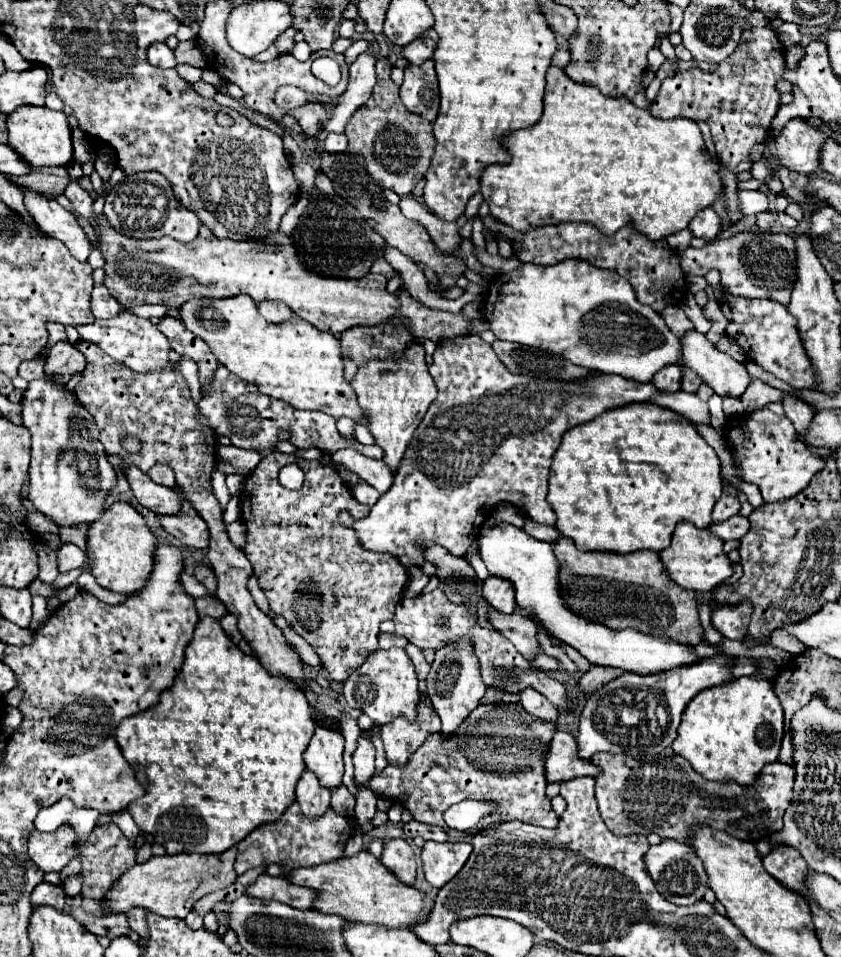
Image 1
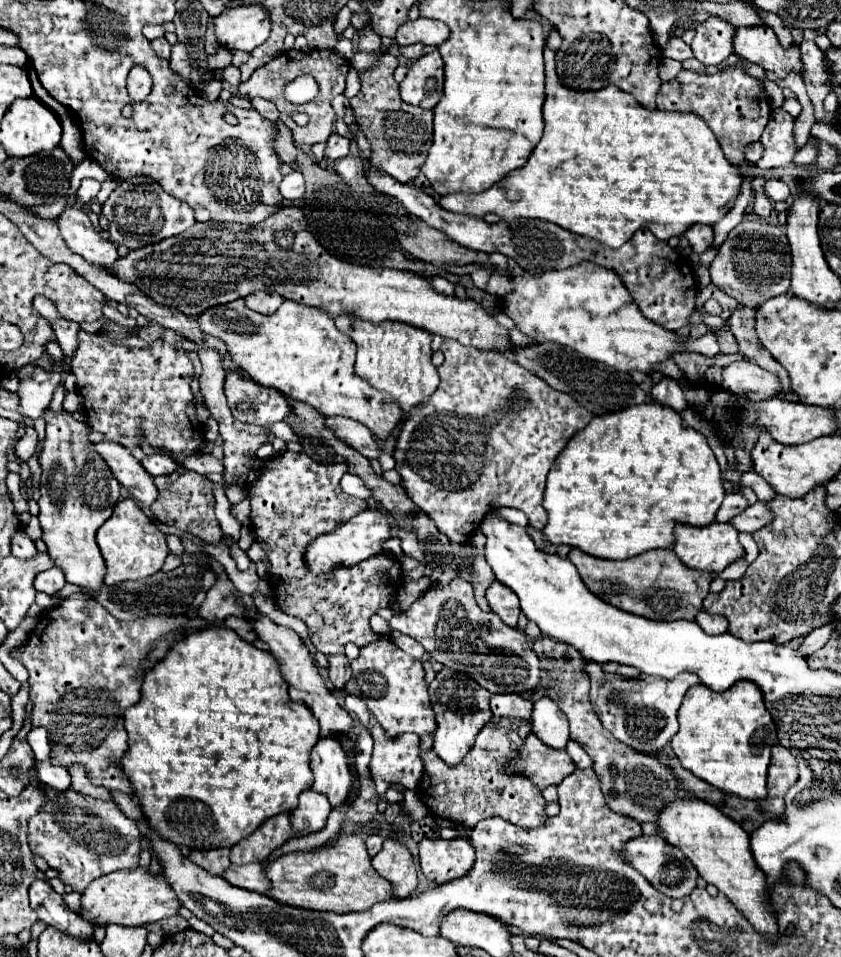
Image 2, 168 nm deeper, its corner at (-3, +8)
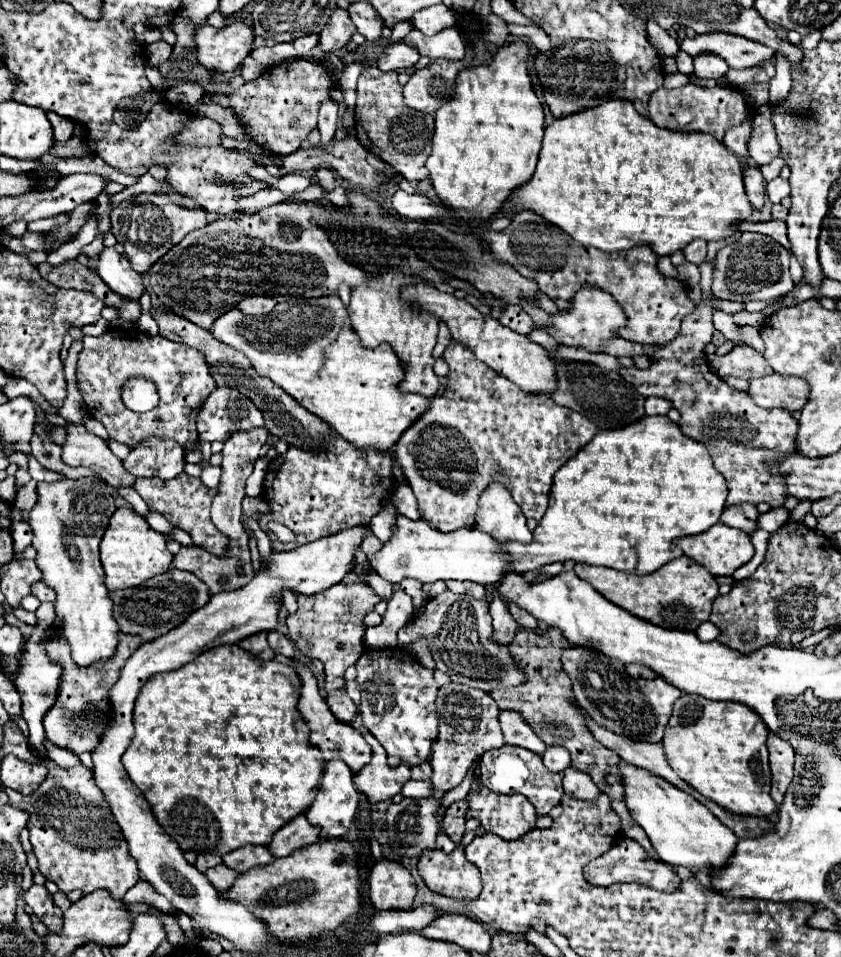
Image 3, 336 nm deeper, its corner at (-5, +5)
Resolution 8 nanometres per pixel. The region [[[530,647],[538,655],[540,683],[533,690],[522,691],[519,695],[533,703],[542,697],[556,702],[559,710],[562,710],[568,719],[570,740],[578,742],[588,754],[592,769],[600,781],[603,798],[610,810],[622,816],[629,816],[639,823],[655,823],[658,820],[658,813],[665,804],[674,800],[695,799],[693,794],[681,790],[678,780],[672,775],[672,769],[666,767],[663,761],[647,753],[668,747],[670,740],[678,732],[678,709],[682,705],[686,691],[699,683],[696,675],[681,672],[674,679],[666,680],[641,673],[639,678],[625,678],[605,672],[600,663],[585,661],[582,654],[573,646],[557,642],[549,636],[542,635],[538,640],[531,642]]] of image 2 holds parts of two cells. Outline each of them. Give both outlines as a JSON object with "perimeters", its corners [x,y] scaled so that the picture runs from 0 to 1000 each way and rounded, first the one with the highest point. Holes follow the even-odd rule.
{"perimeters":[[[[648,664],[631,671],[630,676],[640,684],[642,714],[634,721],[621,722],[617,726],[634,735],[644,728],[661,734],[675,751],[678,773],[687,775],[699,788],[725,846],[760,860],[779,860],[791,840],[801,836],[826,835],[824,830],[810,825],[806,815],[799,810],[799,804],[792,801],[788,795],[744,780],[716,760],[700,731],[702,710],[693,702],[696,689],[687,679]]],[[[696,691],[693,702],[702,710],[700,731],[716,760],[736,775],[761,787],[794,781],[797,773],[806,765],[805,746],[813,726],[822,717],[831,714],[831,708],[819,702],[810,702],[799,711],[766,703],[760,708],[743,708],[719,702],[717,695],[706,691]]]]}

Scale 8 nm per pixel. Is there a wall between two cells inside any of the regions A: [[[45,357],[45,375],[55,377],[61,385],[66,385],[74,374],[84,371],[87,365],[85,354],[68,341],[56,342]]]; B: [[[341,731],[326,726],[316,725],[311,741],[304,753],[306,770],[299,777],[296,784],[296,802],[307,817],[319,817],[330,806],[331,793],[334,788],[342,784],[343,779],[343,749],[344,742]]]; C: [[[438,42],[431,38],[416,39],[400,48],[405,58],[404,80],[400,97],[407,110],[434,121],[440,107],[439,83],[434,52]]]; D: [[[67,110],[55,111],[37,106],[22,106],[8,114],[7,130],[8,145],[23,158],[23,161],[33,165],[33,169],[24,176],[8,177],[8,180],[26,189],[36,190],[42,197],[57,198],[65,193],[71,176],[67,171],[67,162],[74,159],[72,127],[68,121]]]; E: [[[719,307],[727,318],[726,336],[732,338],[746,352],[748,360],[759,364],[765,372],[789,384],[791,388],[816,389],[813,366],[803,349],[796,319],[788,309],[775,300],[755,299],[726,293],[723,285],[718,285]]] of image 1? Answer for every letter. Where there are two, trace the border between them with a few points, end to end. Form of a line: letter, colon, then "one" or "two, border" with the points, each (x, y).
A: one
B: two, border (306, 769), (308, 768), (319, 782), (331, 791)
C: two, border (432, 58), (419, 64), (405, 64)
D: two, border (65, 166), (49, 166), (33, 167)
E: one

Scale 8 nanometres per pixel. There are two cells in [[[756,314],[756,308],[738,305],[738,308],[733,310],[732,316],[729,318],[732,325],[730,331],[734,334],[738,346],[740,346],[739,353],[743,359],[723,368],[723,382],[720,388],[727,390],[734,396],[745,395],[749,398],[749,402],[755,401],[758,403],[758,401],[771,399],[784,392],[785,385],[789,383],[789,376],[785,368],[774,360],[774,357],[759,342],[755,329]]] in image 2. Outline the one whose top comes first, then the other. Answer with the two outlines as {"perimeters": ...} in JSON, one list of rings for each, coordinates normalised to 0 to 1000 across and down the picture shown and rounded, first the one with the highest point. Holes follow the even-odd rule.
{"perimeters":[[[[878,319],[878,322],[872,324],[870,330],[867,332],[870,340],[868,346],[880,362],[879,369],[885,377],[900,380],[907,387],[923,392],[929,400],[937,402],[938,393],[933,385],[920,376],[920,373],[902,357],[898,344],[899,328],[899,322]]],[[[882,375],[860,385],[856,405],[873,414],[886,413],[891,420],[901,421],[932,410],[933,402],[923,392]]]]}

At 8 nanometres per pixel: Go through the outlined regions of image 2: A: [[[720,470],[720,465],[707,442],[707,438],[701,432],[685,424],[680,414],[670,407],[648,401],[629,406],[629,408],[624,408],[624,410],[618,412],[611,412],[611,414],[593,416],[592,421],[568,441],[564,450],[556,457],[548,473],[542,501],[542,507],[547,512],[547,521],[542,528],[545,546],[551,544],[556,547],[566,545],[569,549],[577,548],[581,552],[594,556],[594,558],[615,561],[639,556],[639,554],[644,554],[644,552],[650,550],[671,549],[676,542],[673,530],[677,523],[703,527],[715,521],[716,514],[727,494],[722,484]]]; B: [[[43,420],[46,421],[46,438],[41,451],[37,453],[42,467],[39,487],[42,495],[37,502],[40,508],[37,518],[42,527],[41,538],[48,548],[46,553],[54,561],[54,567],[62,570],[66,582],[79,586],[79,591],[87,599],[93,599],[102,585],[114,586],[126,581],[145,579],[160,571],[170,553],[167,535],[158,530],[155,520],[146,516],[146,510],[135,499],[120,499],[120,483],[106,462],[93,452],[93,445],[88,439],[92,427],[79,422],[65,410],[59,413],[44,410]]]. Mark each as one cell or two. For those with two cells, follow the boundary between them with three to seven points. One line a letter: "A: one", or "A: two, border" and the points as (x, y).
A: one
B: two, border (121, 499), (113, 506), (111, 513), (95, 533), (95, 542), (105, 566), (104, 584)

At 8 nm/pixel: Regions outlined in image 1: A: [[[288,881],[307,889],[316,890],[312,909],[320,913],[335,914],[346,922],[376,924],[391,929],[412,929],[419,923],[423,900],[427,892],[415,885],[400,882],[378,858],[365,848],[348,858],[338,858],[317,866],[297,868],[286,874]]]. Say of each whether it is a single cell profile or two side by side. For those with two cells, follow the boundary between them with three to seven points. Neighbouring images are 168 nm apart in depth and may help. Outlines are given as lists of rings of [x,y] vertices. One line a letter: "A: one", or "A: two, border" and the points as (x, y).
A: one

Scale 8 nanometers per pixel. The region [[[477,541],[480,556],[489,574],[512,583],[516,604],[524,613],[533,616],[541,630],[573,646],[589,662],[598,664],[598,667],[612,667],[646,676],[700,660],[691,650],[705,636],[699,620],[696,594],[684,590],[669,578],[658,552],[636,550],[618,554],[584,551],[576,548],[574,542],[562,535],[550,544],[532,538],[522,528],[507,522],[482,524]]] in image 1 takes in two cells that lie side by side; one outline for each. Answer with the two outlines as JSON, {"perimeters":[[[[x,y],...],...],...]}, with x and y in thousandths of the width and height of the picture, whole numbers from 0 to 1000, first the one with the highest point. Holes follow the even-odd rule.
{"perimeters":[[[[590,545],[587,549],[573,548],[567,565],[571,581],[581,600],[609,609],[614,631],[623,641],[634,644],[643,658],[681,675],[700,692],[711,694],[711,697],[728,697],[741,702],[768,706],[822,695],[832,690],[824,683],[820,674],[765,662],[751,656],[725,658],[722,654],[694,648],[678,639],[666,624],[665,588],[660,583],[658,569],[653,566],[633,562],[621,552],[603,545]]],[[[668,559],[656,569],[665,588],[666,624],[678,639],[688,646],[710,650],[725,658],[751,656],[820,676],[832,673],[837,668],[838,658],[831,648],[828,621],[813,617],[795,604],[782,577],[756,575],[735,579],[694,576]]]]}

